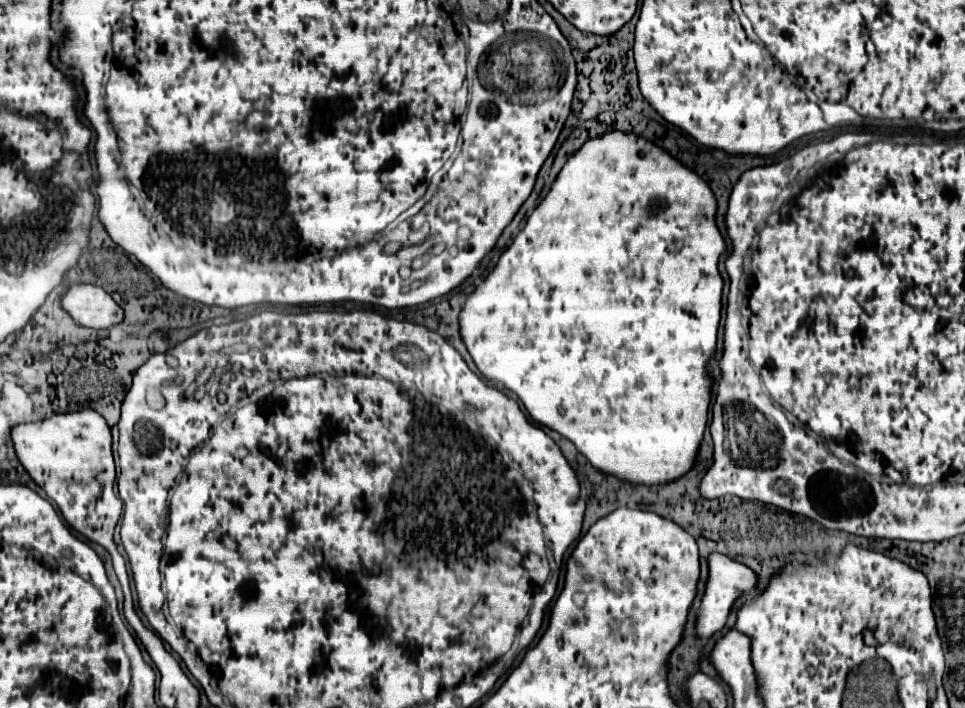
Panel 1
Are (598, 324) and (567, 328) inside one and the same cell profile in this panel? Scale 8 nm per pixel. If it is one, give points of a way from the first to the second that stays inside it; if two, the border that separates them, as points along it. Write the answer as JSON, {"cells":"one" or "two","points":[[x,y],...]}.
{"cells":"one","points":[[573,312]]}

